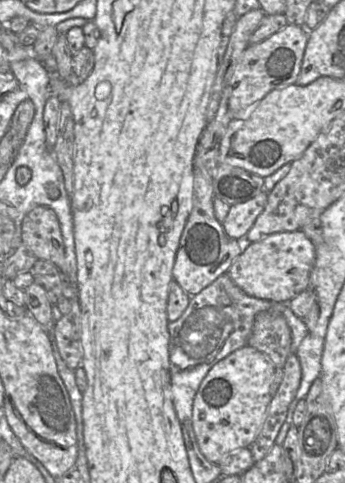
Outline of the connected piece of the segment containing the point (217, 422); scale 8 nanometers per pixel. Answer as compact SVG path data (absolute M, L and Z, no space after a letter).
M248 345L216 363L199 386L193 402L193 429L205 458L218 465L226 454L249 448L258 437L271 402L275 366L270 358Z

